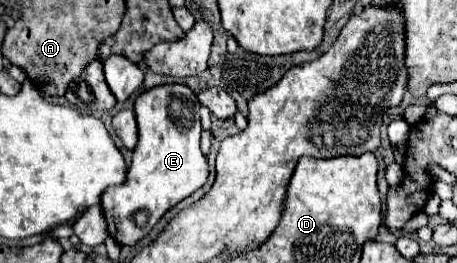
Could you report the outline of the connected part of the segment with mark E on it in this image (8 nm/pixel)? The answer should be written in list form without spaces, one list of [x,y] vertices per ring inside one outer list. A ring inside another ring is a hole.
[[[159,85],[143,91],[135,101],[139,141],[133,149],[133,161],[127,171],[127,181],[121,187],[111,187],[101,197],[103,215],[109,235],[127,247],[135,247],[145,239],[157,221],[179,201],[187,199],[207,183],[209,165],[199,147],[201,121],[199,101],[187,85]]]

